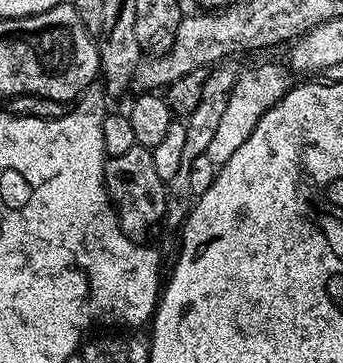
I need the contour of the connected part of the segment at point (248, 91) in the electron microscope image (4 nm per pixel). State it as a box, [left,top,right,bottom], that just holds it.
[205,63,294,165]

